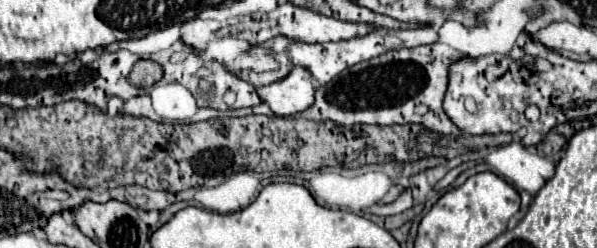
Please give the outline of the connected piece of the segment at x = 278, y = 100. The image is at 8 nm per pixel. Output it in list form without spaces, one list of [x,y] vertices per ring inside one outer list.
[[[293,67],[281,81],[257,87],[257,93],[275,115],[295,115],[313,105],[315,83],[303,67]]]

